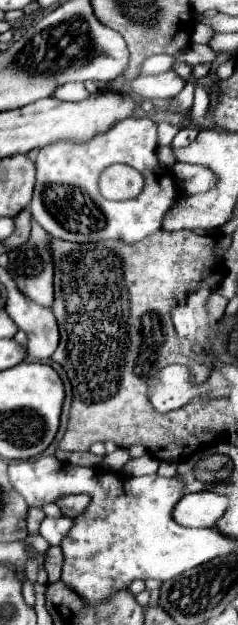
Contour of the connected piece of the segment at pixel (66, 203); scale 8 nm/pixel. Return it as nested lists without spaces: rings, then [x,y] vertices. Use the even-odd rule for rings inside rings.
[[[131,116],[107,130],[107,134],[91,138],[91,142],[55,142],[53,146],[41,148],[37,154],[37,182],[29,212],[53,238],[79,244],[101,240],[135,244],[161,228],[161,220],[175,198],[177,184],[157,160],[155,122],[143,116]],[[117,162],[129,164],[143,174],[145,186],[141,196],[123,202],[101,196],[99,176],[107,166]]]

